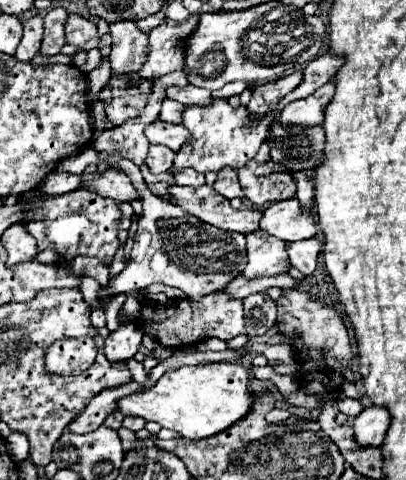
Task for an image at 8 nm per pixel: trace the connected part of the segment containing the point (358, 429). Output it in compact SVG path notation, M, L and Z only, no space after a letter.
M368 406L354 418L354 434L362 446L380 446L390 426L390 412L384 406Z

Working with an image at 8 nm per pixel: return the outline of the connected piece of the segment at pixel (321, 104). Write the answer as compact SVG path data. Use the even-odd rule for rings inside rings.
M334 82L320 86L314 94L290 102L280 112L280 124L284 126L316 126L324 122L324 112L334 98Z

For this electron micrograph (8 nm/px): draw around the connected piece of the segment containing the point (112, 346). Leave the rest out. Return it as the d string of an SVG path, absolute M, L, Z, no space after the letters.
M134 322L120 324L120 328L106 338L106 346L104 346L106 358L112 362L134 358L134 354L140 348L142 336L144 334L142 334L142 328L138 324L134 324Z

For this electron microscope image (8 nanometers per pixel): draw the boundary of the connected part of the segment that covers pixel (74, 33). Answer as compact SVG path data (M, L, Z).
M68 14L68 20L66 20L66 44L72 44L76 48L82 48L88 40L92 40L96 36L96 26L78 16L78 14Z

